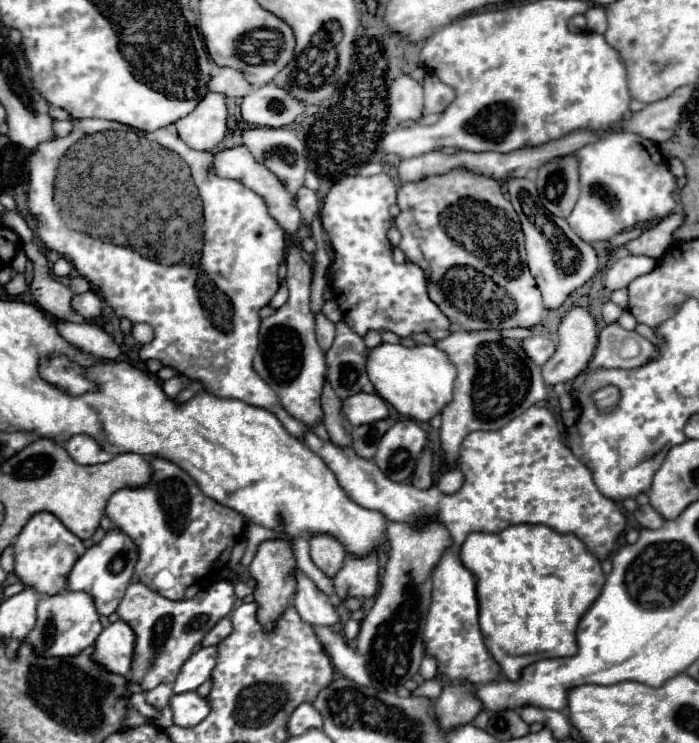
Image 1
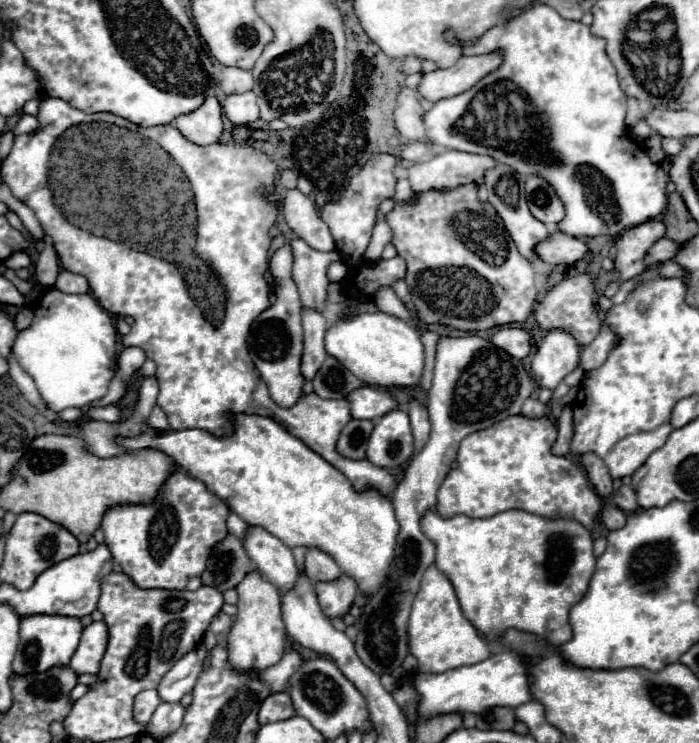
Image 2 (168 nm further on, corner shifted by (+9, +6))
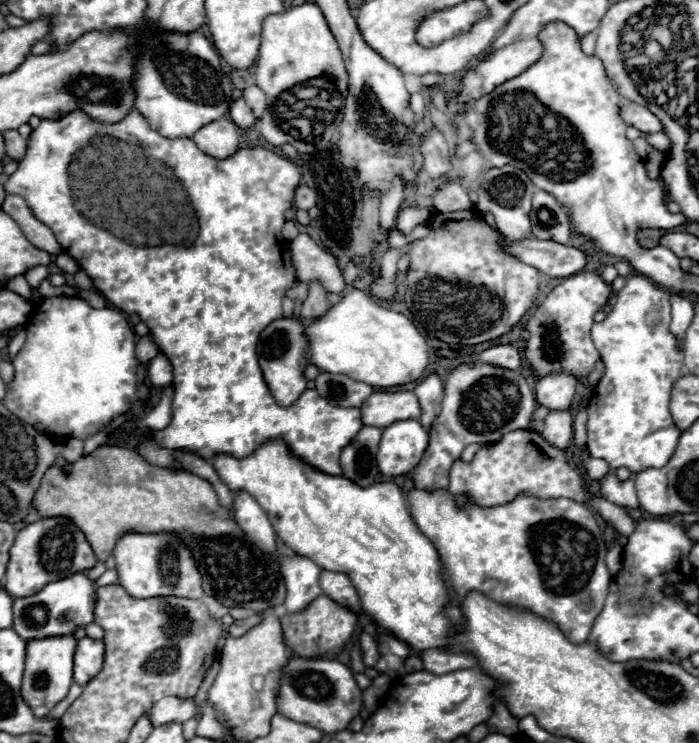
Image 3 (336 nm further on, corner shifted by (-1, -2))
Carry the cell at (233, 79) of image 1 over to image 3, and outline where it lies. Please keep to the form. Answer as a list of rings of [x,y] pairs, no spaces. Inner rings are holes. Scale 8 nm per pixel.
[[[248,86],[244,92],[242,92],[242,98],[246,100],[246,104],[252,108],[252,112],[256,114],[256,118],[262,116],[264,108],[266,108],[266,96],[264,92],[260,92],[258,86]]]

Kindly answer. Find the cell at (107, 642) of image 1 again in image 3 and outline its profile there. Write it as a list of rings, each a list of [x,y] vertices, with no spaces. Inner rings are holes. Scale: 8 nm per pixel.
[[[88,636],[78,640],[74,656],[74,682],[82,686],[88,684],[88,680],[92,680],[92,676],[96,676],[102,666],[104,666],[104,642],[92,640]]]

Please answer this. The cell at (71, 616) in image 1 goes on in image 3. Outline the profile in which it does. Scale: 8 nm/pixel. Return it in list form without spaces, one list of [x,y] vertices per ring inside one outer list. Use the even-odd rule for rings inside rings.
[[[48,636],[40,640],[30,640],[26,646],[26,670],[22,680],[22,698],[32,708],[36,716],[46,716],[60,700],[66,698],[70,684],[74,682],[74,652],[78,638],[68,636]]]

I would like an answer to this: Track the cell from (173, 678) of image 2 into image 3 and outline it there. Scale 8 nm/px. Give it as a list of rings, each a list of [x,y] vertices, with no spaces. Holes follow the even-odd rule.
[[[166,696],[158,700],[150,710],[150,718],[154,726],[166,724],[166,722],[186,722],[194,714],[196,714],[196,702],[180,700],[178,696]]]

